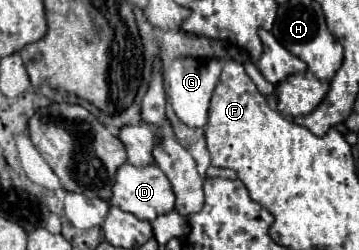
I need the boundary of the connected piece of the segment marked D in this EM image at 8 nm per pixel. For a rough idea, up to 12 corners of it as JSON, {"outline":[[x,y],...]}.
{"outline":[[123,164],[113,206],[153,222],[175,196],[155,166]]}

